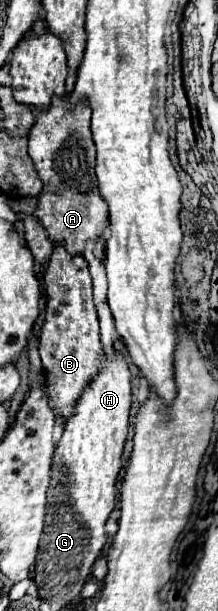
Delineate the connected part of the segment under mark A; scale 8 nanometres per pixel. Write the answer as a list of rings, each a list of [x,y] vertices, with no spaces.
[[[60,98],[50,108],[40,108],[28,134],[28,154],[44,184],[34,216],[40,218],[52,242],[64,242],[70,254],[82,254],[84,242],[96,240],[108,218],[108,208],[94,176],[96,148],[90,134],[90,108],[82,104],[70,110]]]

